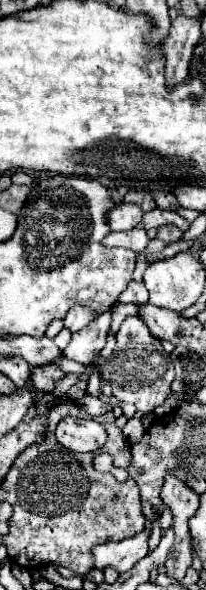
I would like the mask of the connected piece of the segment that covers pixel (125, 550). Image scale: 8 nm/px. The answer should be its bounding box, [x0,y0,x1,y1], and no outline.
[92,532,148,574]

